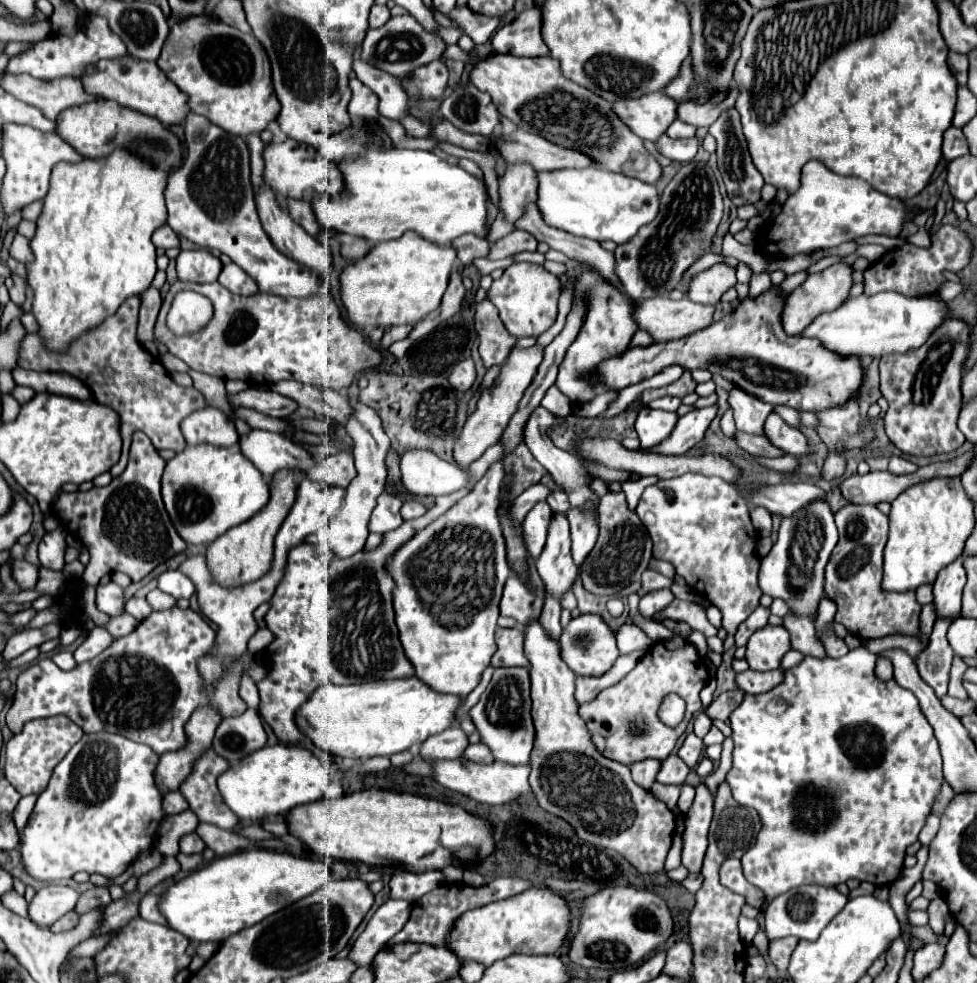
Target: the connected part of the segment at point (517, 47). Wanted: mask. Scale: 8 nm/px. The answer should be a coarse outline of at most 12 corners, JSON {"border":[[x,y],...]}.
{"border":[[527,9],[493,35],[495,53],[543,57],[541,11]]}

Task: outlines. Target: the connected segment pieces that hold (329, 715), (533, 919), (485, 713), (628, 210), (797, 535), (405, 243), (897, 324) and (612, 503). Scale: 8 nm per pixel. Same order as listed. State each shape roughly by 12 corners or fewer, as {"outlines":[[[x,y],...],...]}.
{"outlines":[[[417,677],[317,687],[295,715],[339,757],[393,755],[463,703]],[[549,889],[463,913],[445,945],[489,967],[561,947],[569,909]],[[499,667],[469,711],[497,761],[529,763],[527,667]],[[599,167],[537,173],[543,221],[627,243],[653,185]],[[827,499],[781,519],[759,587],[817,619],[837,527]],[[415,231],[341,273],[361,329],[419,323],[441,305],[453,247]],[[851,297],[803,337],[837,355],[905,353],[947,319],[931,297]],[[623,491],[599,501],[583,587],[617,595],[641,581],[651,539]]]}

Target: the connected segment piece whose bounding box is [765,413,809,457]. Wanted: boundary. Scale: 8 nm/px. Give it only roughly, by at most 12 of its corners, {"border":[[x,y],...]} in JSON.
{"border":[[777,413],[765,421],[765,435],[793,457],[809,453],[805,435]]}

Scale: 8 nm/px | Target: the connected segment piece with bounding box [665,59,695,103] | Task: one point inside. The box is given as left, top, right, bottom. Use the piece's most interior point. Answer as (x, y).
(678, 89)

